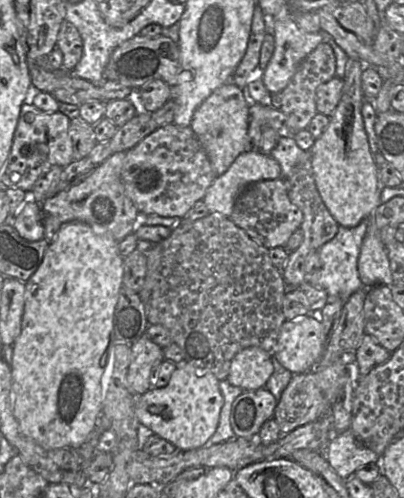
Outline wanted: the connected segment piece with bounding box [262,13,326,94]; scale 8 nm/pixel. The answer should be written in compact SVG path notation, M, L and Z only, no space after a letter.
M279 13L271 23L275 49L262 80L271 94L281 92L289 84L306 57L326 40L321 32L310 33L302 30L292 17L292 13Z

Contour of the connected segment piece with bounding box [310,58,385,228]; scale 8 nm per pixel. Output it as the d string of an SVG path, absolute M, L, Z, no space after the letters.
M348 59L344 87L340 101L330 116L328 127L315 139L311 148L311 162L318 192L340 226L352 228L374 213L381 205L383 183L379 168L370 151L362 116L365 96L362 90L362 72L365 65Z

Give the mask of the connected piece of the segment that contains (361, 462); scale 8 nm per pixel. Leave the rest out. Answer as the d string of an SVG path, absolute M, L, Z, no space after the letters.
M351 429L334 434L324 453L326 460L344 480L370 463L379 463L381 456L360 444Z

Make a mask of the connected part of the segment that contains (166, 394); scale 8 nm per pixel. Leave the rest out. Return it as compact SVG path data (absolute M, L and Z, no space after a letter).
M185 360L175 364L177 367L165 387L151 388L135 398L135 415L143 426L171 442L177 449L200 448L215 433L219 424L224 404L220 380L211 372L198 370Z

